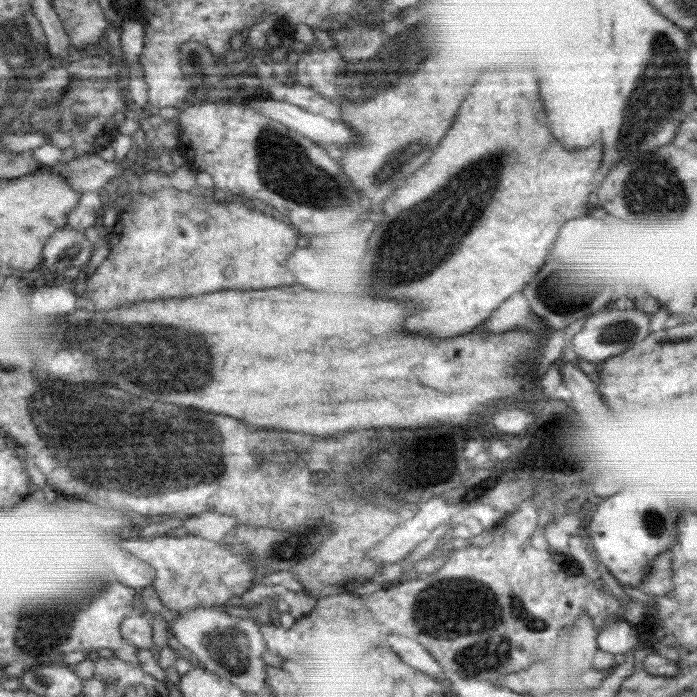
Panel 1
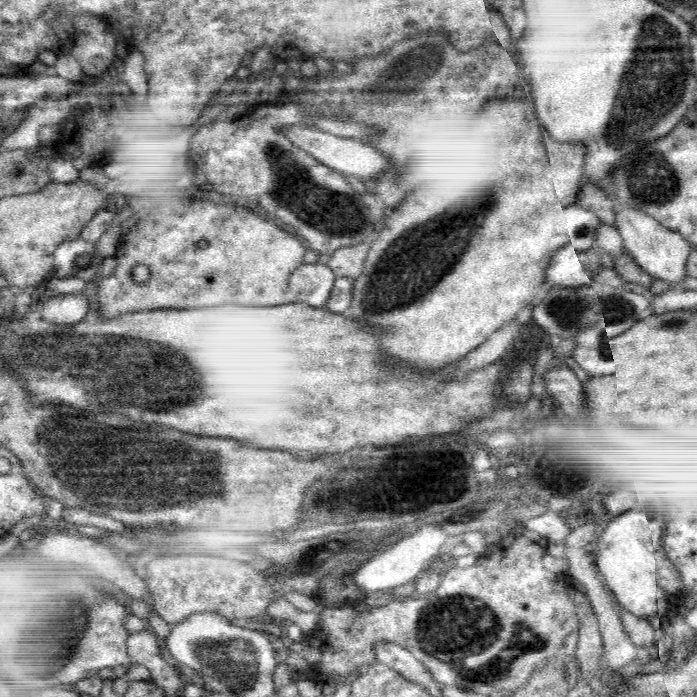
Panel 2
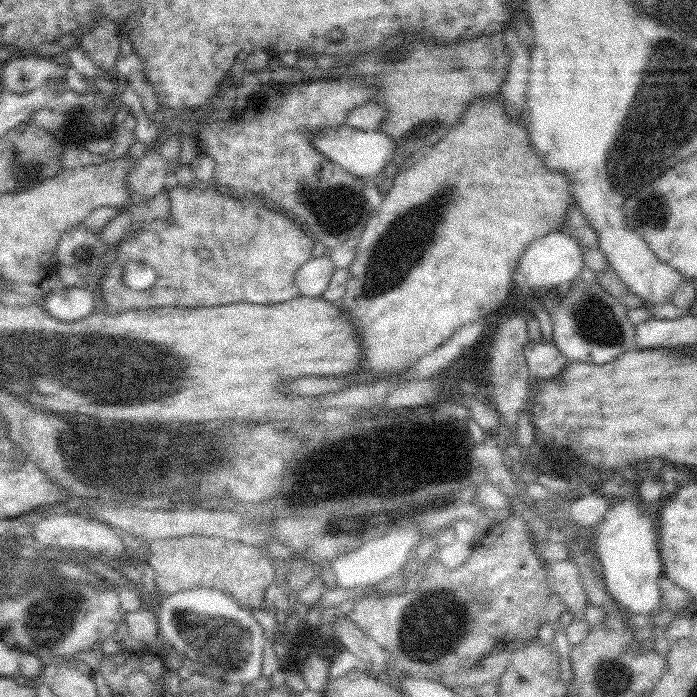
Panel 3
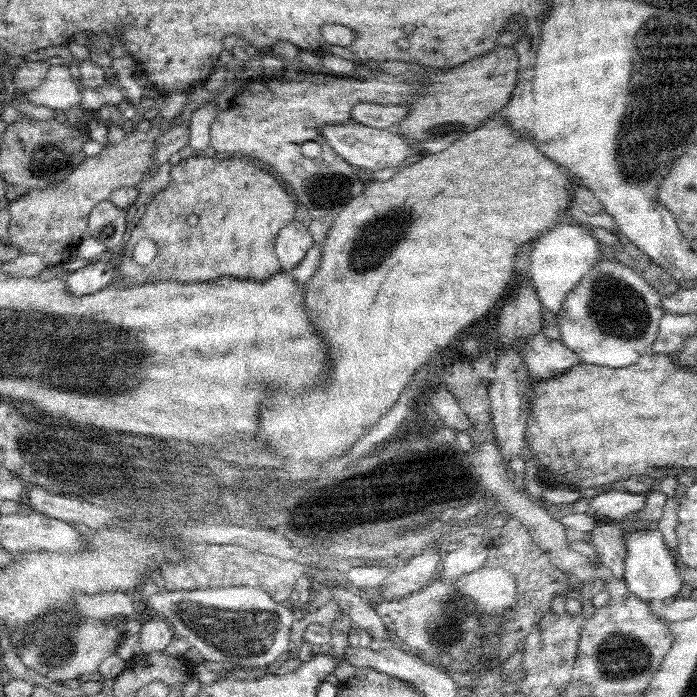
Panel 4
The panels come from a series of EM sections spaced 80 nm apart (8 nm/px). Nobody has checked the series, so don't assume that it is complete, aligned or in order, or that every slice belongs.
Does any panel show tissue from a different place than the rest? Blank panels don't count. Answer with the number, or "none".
none

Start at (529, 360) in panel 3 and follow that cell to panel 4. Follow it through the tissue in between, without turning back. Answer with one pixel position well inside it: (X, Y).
(544, 357)

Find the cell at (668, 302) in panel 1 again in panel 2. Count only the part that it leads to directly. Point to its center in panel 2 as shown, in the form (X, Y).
(608, 68)

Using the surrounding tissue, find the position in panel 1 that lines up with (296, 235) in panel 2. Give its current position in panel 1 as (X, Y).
(291, 218)

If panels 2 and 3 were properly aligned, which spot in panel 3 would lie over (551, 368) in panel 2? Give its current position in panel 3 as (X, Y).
(540, 351)

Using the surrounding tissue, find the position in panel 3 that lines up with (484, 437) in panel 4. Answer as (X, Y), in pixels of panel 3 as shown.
(483, 419)

